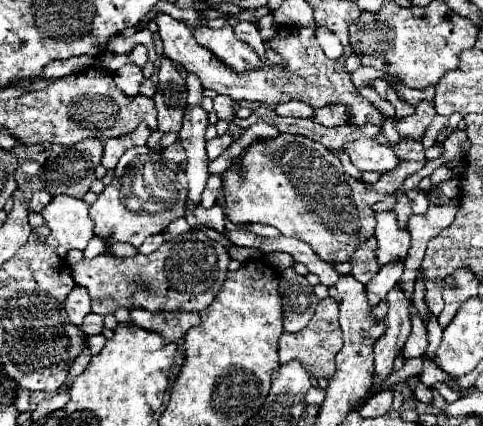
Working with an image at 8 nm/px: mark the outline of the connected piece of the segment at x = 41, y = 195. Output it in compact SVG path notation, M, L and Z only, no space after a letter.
M36 191L36 193L32 195L28 207L30 207L32 213L40 213L50 201L52 201L52 195L50 195L50 193L46 193L46 191Z

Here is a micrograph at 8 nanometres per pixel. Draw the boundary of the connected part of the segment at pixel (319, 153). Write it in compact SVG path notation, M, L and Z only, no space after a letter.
M280 133L276 139L258 141L246 149L246 155L242 157L242 171L238 171L232 163L232 167L224 173L224 193L226 193L226 209L228 217L234 223L246 225L246 223L262 223L276 227L286 237L296 237L308 243L314 253L326 261L326 263L344 263L354 257L354 251L368 241L374 235L376 219L372 213L372 205L386 197L390 191L398 189L398 181L404 183L406 177L412 173L418 173L426 167L424 161L400 161L390 173L384 173L376 185L368 185L362 181L352 179L344 173L342 163L318 141L308 139L304 135L284 135Z

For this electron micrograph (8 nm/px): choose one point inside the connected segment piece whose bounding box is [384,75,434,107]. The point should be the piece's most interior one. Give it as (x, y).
(413, 96)

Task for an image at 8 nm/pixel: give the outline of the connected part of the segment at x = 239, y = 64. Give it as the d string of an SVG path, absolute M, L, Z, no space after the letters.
M224 25L222 29L210 29L210 27L192 27L192 33L196 41L206 47L210 53L214 53L222 63L230 65L236 73L244 73L246 69L258 69L258 55L256 51L240 41L234 35L234 29L230 25Z

